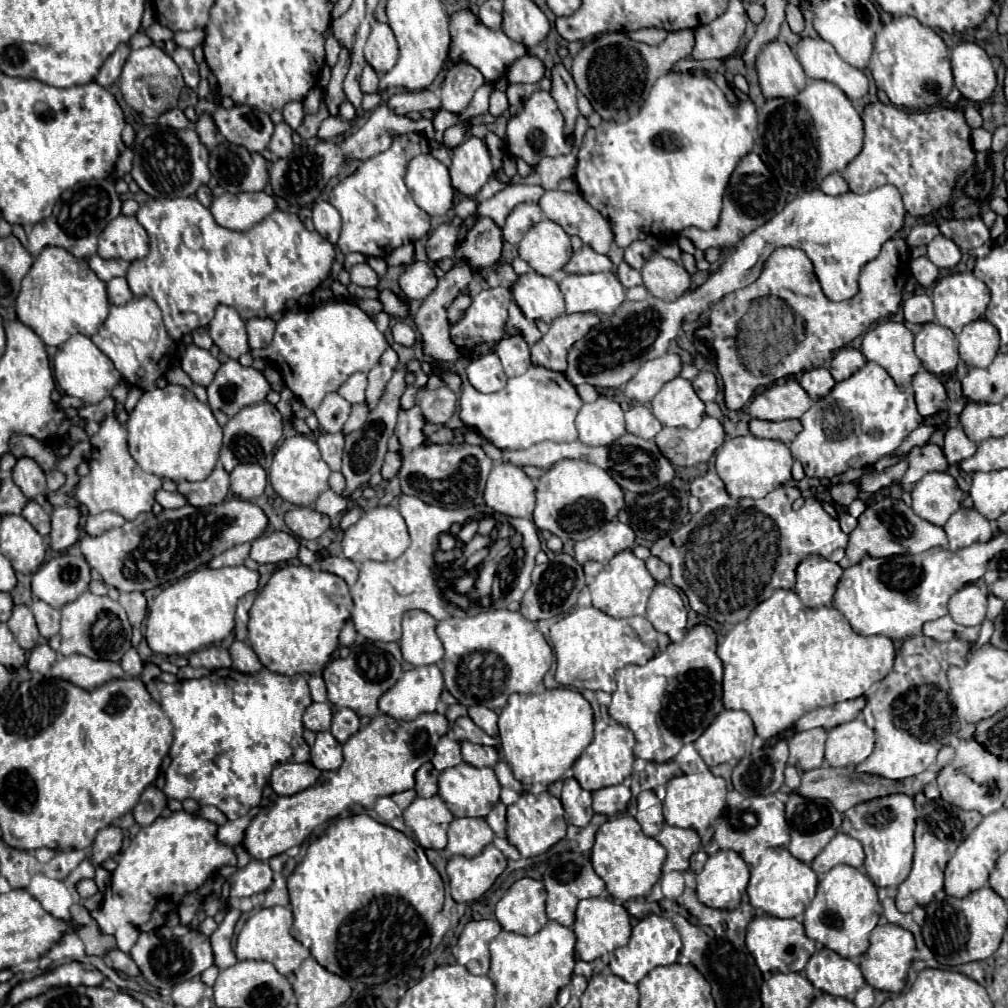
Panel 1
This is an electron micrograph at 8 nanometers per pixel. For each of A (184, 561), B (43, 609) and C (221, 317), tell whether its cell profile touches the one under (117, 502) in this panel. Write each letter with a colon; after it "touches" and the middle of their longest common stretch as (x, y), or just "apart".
A: touches (137, 516)
B: apart
C: apart

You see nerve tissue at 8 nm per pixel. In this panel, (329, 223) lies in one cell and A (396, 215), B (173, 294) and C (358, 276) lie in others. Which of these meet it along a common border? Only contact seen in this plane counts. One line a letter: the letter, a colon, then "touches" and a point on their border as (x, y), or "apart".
A: touches (339, 215)
B: touches (324, 237)
C: apart

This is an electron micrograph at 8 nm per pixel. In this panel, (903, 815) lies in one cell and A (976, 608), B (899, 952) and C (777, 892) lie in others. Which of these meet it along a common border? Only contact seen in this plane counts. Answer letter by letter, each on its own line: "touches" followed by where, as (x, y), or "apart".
A: apart
B: apart
C: apart

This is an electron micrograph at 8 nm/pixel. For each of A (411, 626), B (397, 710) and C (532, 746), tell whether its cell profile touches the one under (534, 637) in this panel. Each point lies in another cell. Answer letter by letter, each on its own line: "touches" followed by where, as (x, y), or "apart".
A: touches (440, 642)
B: touches (443, 679)
C: touches (521, 693)

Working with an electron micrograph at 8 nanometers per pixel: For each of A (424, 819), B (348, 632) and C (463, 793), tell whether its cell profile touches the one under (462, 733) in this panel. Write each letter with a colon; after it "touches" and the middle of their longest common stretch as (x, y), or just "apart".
A: apart
B: apart
C: apart

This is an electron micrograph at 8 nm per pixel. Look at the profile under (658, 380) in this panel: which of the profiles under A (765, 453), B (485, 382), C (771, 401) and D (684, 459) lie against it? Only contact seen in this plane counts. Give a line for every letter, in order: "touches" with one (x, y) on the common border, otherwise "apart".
A: apart
B: apart
C: apart
D: apart

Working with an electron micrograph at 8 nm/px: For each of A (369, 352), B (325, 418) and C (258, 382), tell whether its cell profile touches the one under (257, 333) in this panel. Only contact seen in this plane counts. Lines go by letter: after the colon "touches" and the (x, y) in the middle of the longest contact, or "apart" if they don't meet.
A: touches (271, 340)
B: apart
C: apart

